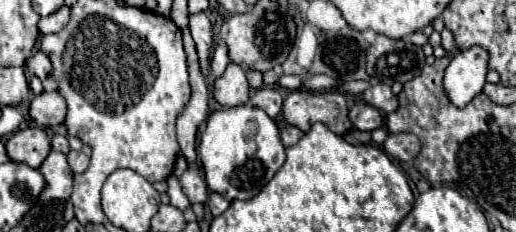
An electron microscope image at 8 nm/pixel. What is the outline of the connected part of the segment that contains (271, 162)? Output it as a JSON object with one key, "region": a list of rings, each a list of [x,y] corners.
{"region":[[[243,104],[235,108],[221,108],[209,114],[207,128],[201,136],[199,158],[205,172],[205,182],[211,192],[221,194],[229,202],[249,200],[275,176],[285,162],[285,146],[277,124],[265,110]]]}

